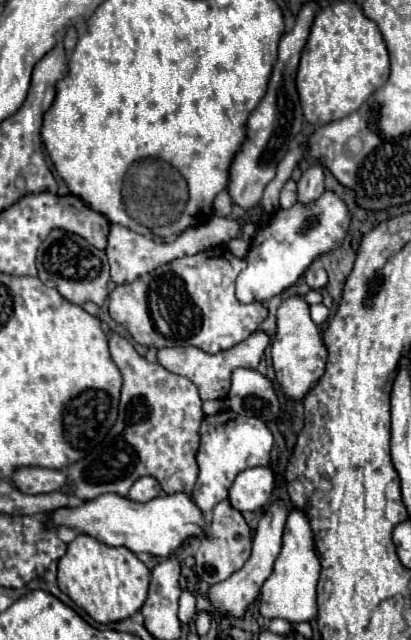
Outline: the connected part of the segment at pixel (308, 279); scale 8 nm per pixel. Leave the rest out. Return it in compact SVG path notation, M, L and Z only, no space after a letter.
M311 267L311 269L307 269L307 273L305 273L305 283L311 287L311 289L323 289L325 285L327 285L327 273L325 273L325 269L323 267Z

